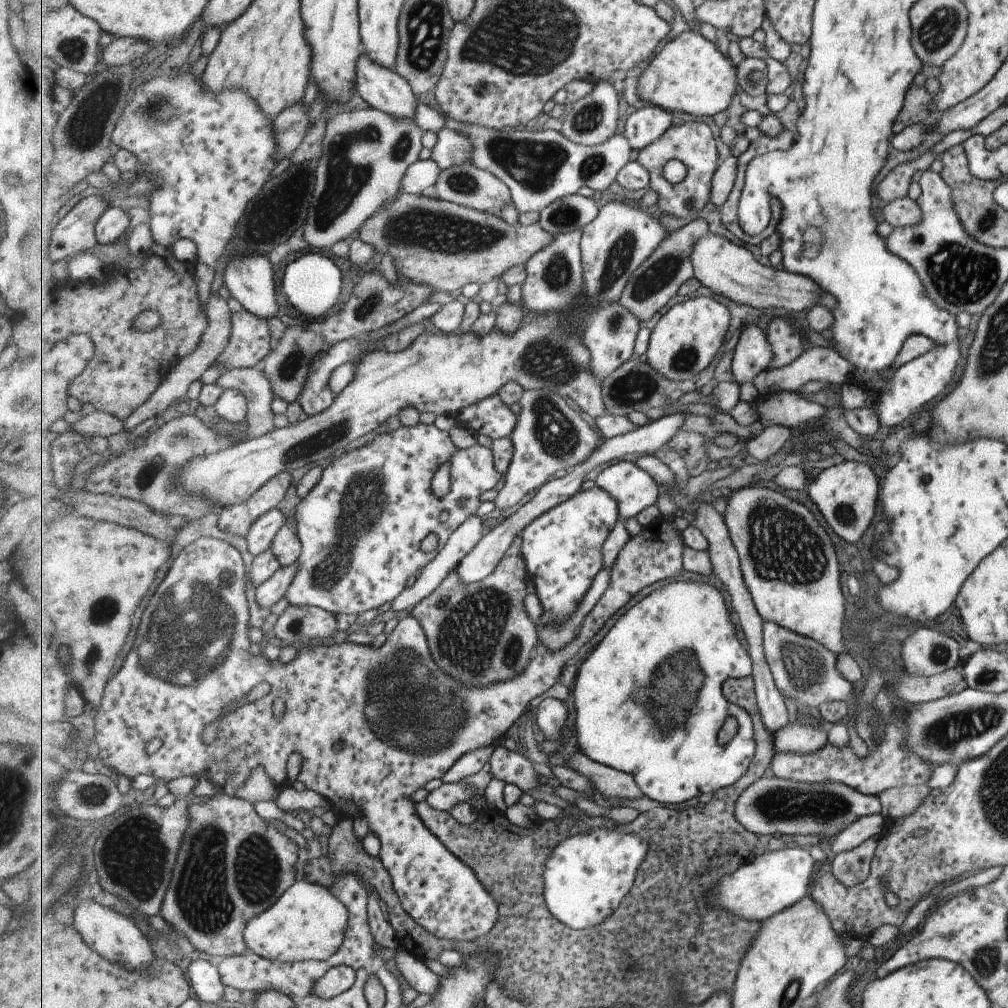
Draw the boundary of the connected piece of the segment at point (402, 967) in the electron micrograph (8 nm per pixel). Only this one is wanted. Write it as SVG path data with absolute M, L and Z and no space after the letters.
M409 948L396 951L395 962L400 974L418 994L434 995L439 990L440 976L431 972Z

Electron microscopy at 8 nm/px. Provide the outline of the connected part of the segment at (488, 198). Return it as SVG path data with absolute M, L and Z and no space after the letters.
M473 162L442 169L433 192L443 200L499 217L505 204L513 202L511 189L492 172L479 168Z

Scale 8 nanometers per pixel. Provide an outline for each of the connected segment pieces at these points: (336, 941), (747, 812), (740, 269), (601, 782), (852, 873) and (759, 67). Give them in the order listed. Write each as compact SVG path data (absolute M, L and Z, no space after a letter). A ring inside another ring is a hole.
M304 878L287 890L269 910L250 920L245 938L254 953L274 961L324 961L342 948L349 920L348 906L329 887Z
M774 776L772 778L762 778L752 784L750 787L747 787L738 798L736 802L735 816L737 820L745 827L747 830L750 830L752 833L757 835L760 834L794 834L794 835L805 835L805 834L818 834L822 841L833 839L833 834L838 833L842 828L848 827L850 822L853 822L856 818L860 816L867 815L879 815L880 814L880 802L875 795L864 795L852 788L846 787L841 783L836 782L824 782L824 783L800 783L799 781L790 781L787 779L782 779L781 777Z
M709 234L698 240L692 261L701 285L733 302L747 304L760 311L769 308L785 308L793 312L809 310L817 305L822 292L822 288L813 279L782 267L763 266L747 248L718 235Z
M577 752L569 760L571 761L567 762L570 768L575 768L576 771L586 776L594 784L598 794L603 797L610 800L619 800L619 798L635 800L645 795L633 775L601 764L583 752Z
M879 834L869 837L861 845L848 851L838 852L830 863L833 876L846 887L859 884L867 878Z
M745 58L738 66L738 85L751 96L767 94L768 64L765 59Z

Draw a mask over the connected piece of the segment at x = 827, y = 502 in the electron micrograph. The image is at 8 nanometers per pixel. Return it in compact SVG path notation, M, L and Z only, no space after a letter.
M840 461L832 467L818 471L808 486L808 495L831 530L845 540L857 542L875 514L875 502L879 497L877 478L870 466L855 461Z

